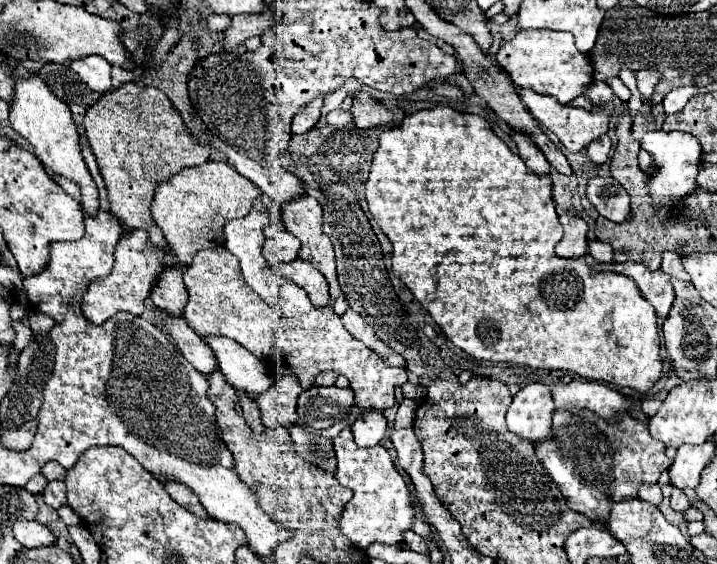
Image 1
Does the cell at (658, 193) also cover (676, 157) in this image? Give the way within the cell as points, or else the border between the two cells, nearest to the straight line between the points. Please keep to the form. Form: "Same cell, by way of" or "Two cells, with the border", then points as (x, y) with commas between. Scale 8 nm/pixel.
Same cell, by way of (665, 176)

